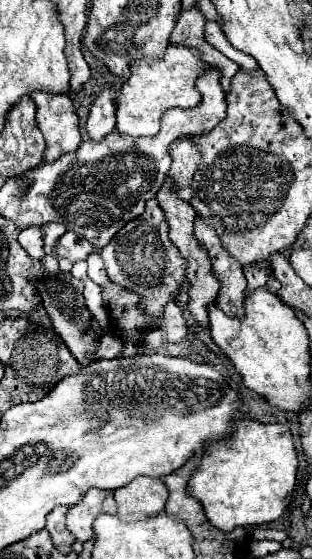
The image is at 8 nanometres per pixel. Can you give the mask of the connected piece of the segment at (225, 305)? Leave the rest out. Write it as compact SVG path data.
M199 217L195 219L195 237L201 243L201 247L207 251L211 265L213 265L213 273L221 281L219 299L217 299L219 309L225 311L225 315L229 317L243 317L245 315L243 291L247 287L247 279L243 275L241 263L229 257L229 253L225 253L219 237Z

